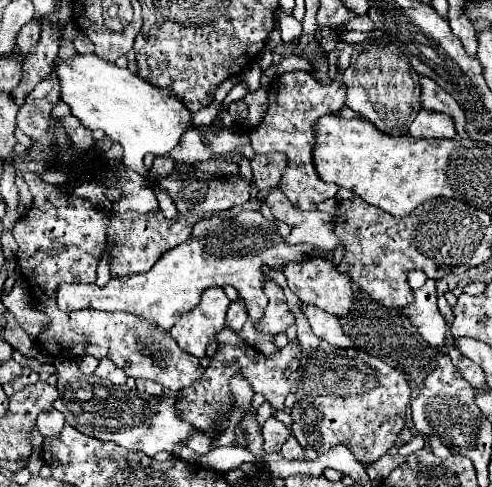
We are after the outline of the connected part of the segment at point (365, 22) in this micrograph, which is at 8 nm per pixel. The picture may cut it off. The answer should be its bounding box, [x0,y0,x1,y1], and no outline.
[345,15,375,33]

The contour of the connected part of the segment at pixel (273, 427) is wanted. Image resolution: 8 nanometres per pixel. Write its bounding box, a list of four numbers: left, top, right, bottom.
[263,417,291,453]

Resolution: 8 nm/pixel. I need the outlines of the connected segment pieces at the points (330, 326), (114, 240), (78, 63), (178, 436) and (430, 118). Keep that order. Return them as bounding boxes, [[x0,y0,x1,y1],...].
[[301,305,357,349],[107,211,201,277],[57,55,193,175],[53,359,201,457],[409,109,457,139]]

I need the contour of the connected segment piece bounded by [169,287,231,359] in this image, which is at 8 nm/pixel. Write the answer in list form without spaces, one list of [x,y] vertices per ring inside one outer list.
[[[221,287],[205,289],[201,303],[195,309],[183,313],[183,317],[179,317],[179,321],[171,327],[169,335],[183,351],[199,359],[205,357],[209,343],[215,341],[215,337],[225,327],[225,313],[229,303],[231,301]]]

